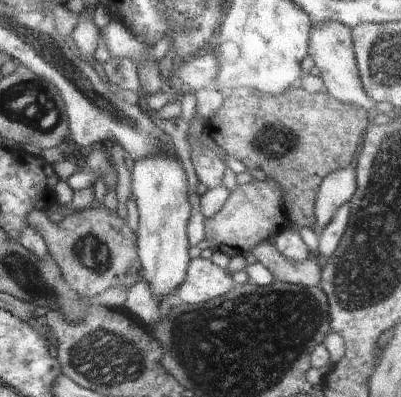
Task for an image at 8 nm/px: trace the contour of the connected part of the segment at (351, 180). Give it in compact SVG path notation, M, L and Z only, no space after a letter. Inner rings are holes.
M355 162L332 171L322 180L316 202L314 204L314 226L312 230L317 236L320 236L324 226L332 220L334 212L349 203L354 196L356 185L356 166Z

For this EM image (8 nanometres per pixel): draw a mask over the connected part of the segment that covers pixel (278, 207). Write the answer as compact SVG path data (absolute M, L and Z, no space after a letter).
M261 174L260 178L238 185L229 194L224 206L210 220L206 220L206 235L202 246L229 257L238 256L250 252L250 248L254 248L258 242L268 240L272 233L279 234L288 228L291 221L292 216L285 209L284 188L280 187L276 178Z

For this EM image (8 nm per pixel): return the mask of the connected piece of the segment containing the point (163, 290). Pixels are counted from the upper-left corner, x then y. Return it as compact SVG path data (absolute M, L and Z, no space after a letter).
M160 146L158 152L150 152L148 156L136 160L131 172L131 196L140 213L136 252L152 294L161 300L166 294L176 293L186 278L186 268L191 260L187 240L191 215L187 175L174 147L166 152L166 148L160 150Z

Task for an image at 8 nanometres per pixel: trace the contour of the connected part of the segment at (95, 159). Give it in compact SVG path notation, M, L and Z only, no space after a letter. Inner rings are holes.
M106 144L99 149L92 150L88 157L84 158L87 166L84 172L75 173L68 178L67 183L70 188L74 191L86 190L98 184L98 180L102 180L108 190L116 188L117 172L111 162L109 151Z

